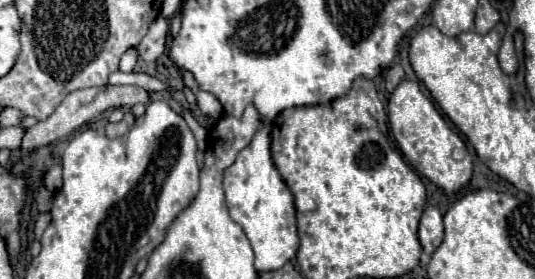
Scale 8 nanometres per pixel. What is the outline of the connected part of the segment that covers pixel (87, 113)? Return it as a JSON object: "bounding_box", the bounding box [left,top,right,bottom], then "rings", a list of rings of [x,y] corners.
{"bounding_box":[22,85,150,153],"rings":[[[104,85],[104,87],[90,87],[90,89],[80,89],[80,91],[74,91],[70,93],[62,103],[60,107],[44,121],[38,121],[34,127],[30,127],[26,133],[24,133],[24,139],[22,139],[22,153],[32,153],[36,151],[38,147],[44,147],[44,145],[50,145],[54,143],[56,139],[62,139],[66,135],[70,135],[72,131],[76,131],[78,127],[82,127],[84,123],[96,119],[100,113],[104,113],[106,109],[114,109],[114,107],[132,107],[136,103],[148,103],[150,101],[150,93],[142,87],[134,87],[134,85]]]}

